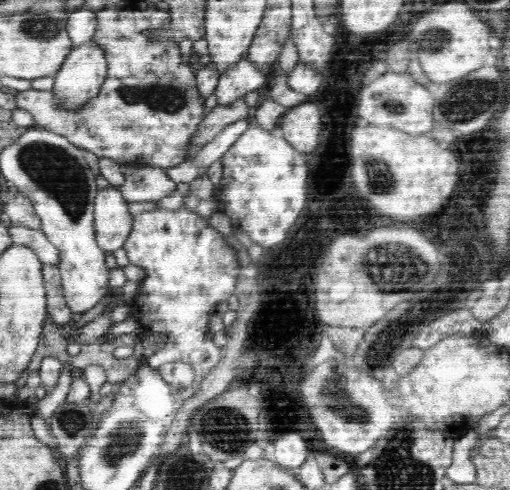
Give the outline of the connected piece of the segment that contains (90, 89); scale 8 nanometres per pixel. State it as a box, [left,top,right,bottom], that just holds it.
[53,39,107,111]

